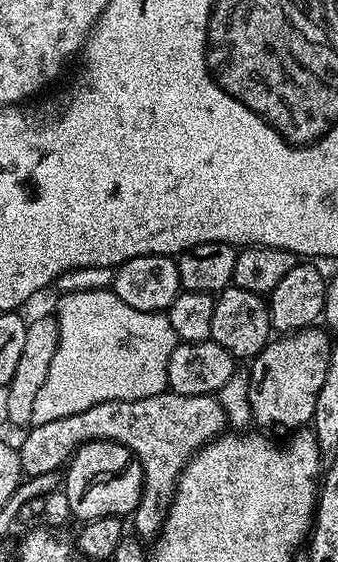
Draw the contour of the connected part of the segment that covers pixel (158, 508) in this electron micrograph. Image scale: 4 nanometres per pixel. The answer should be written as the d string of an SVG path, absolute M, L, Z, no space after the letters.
M167 389L156 393L156 397L136 401L104 401L100 405L92 405L92 409L84 409L84 413L31 426L16 450L23 476L29 477L61 472L72 456L94 439L107 439L124 445L142 466L142 500L132 516L133 534L143 541L153 541L162 530L170 503L174 500L174 486L190 458L223 434L227 427L226 414L224 409L220 409L217 397L185 395Z

